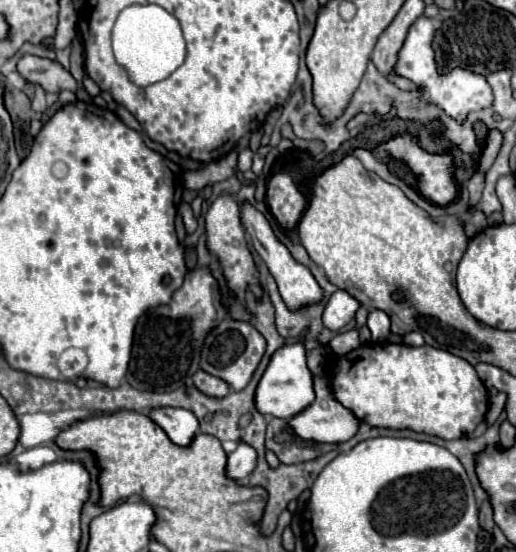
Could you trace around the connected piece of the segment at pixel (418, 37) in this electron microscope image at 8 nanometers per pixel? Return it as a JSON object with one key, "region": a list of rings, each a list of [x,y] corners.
{"region":[[[420,16],[408,30],[408,36],[404,40],[402,50],[398,52],[398,62],[394,66],[394,72],[398,76],[404,76],[408,80],[412,80],[418,86],[418,92],[422,94],[422,100],[436,104],[444,110],[444,114],[448,114],[450,118],[454,118],[456,122],[464,124],[466,116],[470,112],[478,112],[484,108],[490,108],[494,102],[494,94],[492,88],[488,84],[488,80],[482,74],[476,74],[472,70],[466,68],[452,68],[446,74],[438,72],[438,62],[434,58],[434,48],[432,48],[432,40],[436,30],[442,26],[442,20],[438,18],[426,18]]]}

